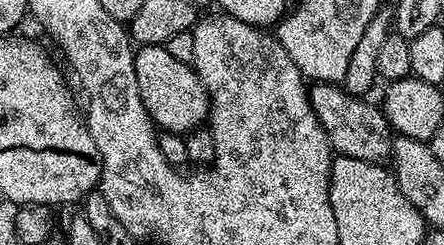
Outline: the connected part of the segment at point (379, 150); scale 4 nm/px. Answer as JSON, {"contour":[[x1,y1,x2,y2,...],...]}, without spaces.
{"contour":[[316,84,308,87,309,103,327,136,330,146,342,158,367,160,367,164,385,166,392,159,395,131,380,105,372,106,364,97,347,93,334,84,329,90,320,90]]}

